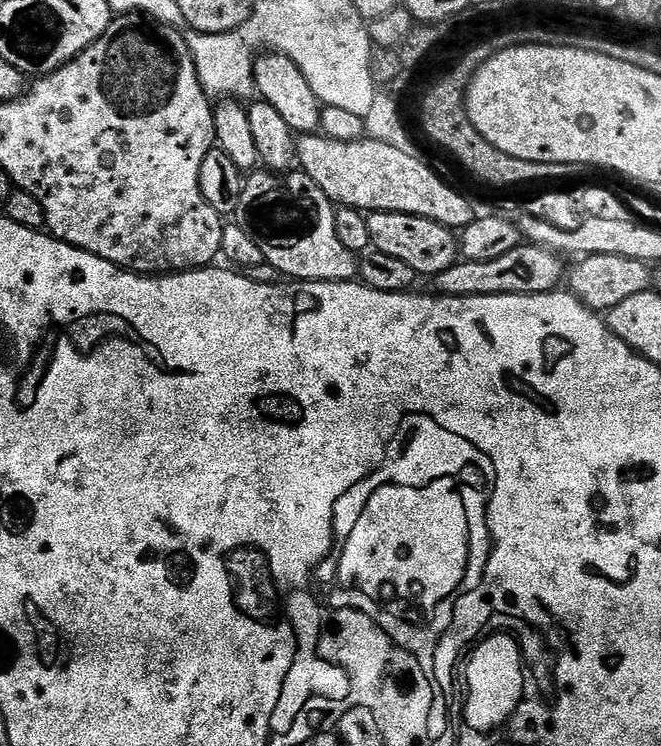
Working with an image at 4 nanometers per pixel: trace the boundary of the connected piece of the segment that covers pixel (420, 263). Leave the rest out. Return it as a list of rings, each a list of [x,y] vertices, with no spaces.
[[[373,212],[366,220],[371,247],[381,256],[404,262],[410,271],[431,278],[454,262],[454,232],[433,220],[397,212]]]

